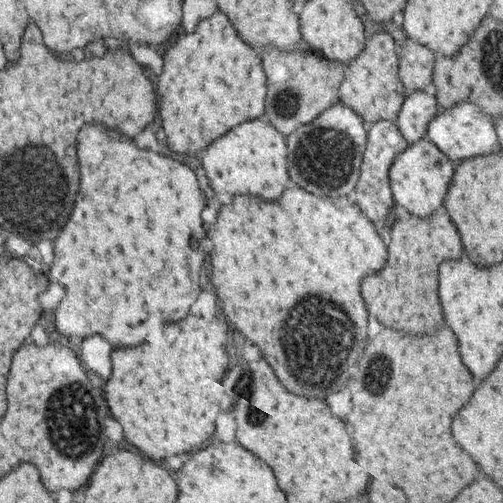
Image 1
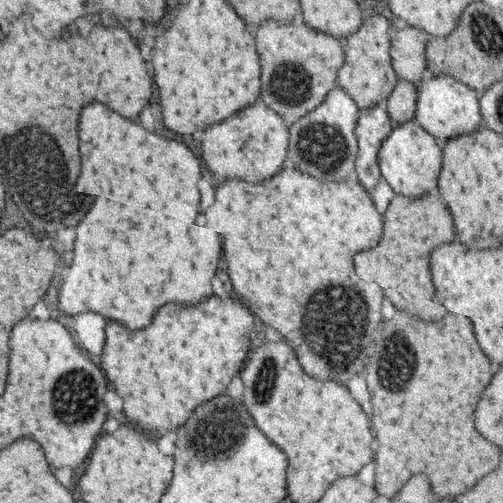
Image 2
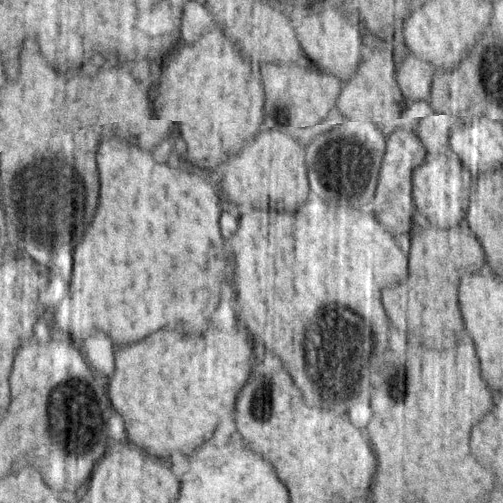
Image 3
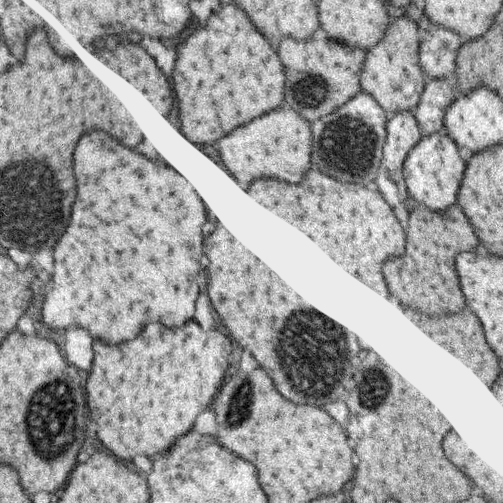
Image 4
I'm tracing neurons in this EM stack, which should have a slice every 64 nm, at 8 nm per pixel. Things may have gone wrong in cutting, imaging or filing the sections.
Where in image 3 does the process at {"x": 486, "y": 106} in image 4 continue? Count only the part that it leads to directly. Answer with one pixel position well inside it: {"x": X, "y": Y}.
{"x": 485, "y": 147}

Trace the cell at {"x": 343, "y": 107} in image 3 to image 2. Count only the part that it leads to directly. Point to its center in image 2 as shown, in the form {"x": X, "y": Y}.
{"x": 366, "y": 76}

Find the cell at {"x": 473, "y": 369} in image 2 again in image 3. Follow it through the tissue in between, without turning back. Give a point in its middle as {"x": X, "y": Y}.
{"x": 428, "y": 402}

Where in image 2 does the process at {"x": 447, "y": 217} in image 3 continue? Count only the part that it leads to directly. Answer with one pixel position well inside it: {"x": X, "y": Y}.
{"x": 410, "y": 161}

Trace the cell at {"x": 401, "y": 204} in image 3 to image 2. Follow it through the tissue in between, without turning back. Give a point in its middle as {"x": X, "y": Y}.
{"x": 373, "y": 127}

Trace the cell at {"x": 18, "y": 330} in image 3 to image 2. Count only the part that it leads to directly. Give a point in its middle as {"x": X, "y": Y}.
{"x": 2, "y": 283}

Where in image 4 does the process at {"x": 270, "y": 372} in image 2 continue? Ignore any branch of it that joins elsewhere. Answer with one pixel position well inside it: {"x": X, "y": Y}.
{"x": 303, "y": 452}

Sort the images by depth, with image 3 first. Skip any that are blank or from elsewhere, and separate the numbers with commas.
3, 1, 4, 2

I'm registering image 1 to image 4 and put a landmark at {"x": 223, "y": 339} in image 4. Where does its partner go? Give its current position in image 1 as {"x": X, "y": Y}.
{"x": 225, "y": 321}

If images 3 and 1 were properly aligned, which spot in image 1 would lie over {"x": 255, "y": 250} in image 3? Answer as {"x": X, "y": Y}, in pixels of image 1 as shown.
{"x": 235, "y": 244}

